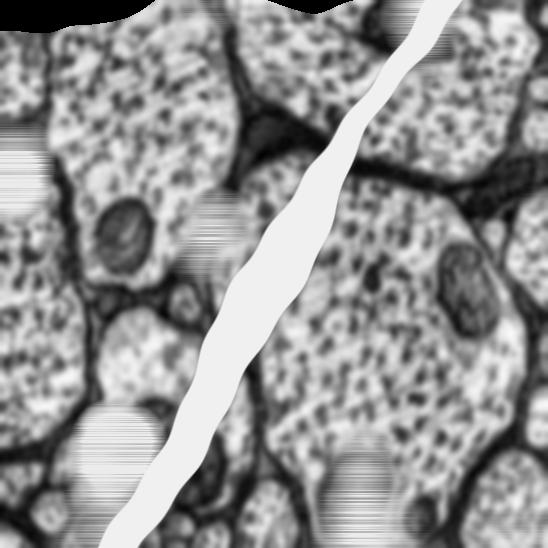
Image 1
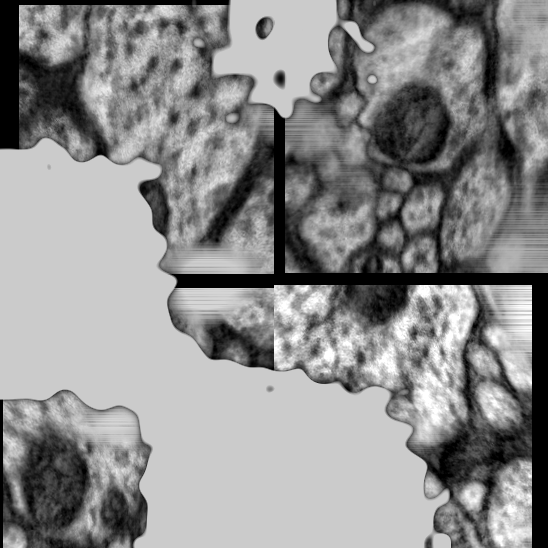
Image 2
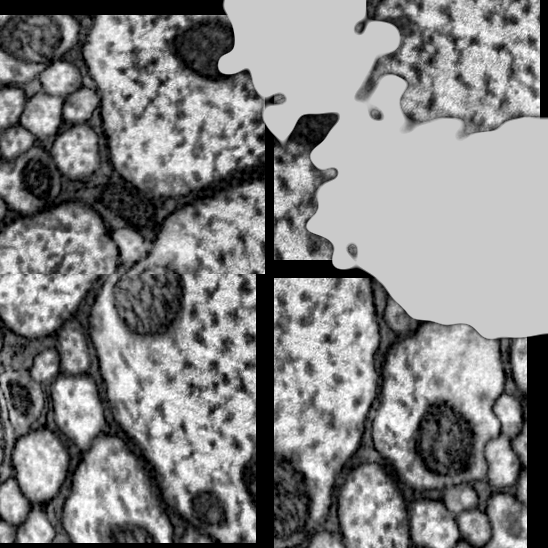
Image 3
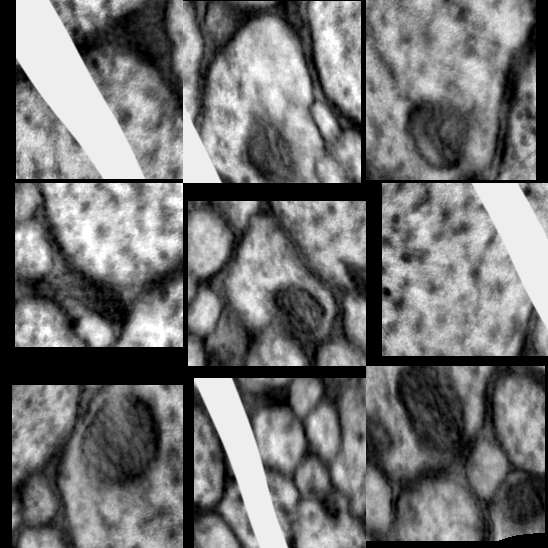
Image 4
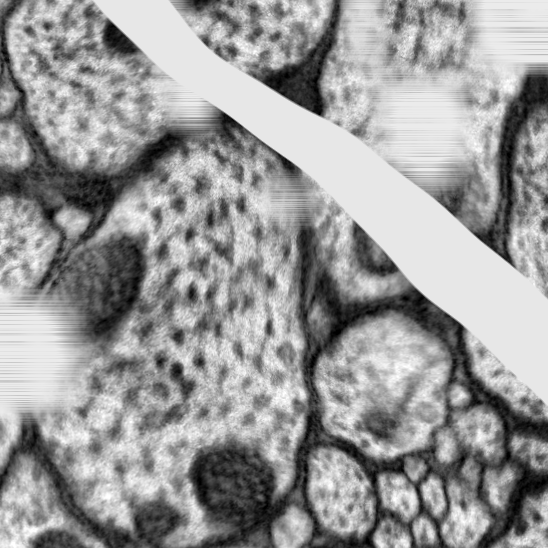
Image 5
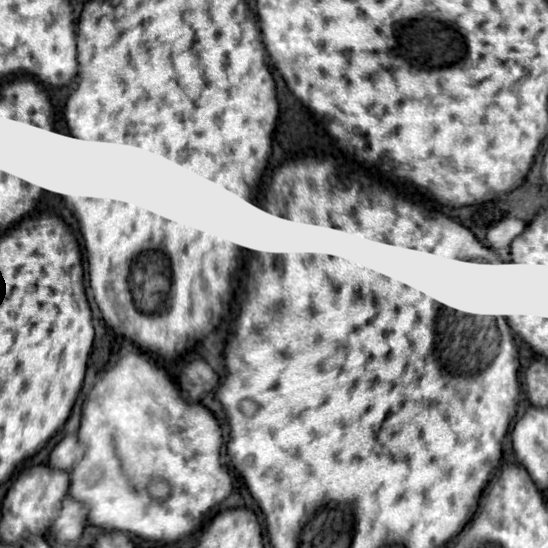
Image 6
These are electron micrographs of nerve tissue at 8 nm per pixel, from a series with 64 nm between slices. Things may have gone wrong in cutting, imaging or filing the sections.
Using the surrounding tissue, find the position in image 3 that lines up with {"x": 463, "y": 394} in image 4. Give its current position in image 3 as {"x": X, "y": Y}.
{"x": 309, "y": 489}

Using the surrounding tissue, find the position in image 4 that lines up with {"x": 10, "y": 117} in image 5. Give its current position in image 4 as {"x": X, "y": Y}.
{"x": 29, "y": 226}

